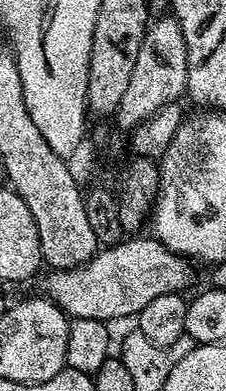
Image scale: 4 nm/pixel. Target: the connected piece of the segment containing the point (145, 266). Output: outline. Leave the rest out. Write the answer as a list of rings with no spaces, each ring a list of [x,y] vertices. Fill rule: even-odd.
[[[130,236],[127,242],[99,249],[90,261],[71,270],[50,270],[45,293],[71,319],[95,318],[109,323],[110,318],[130,318],[147,308],[156,296],[186,292],[194,282],[195,263],[172,252],[152,236]]]

